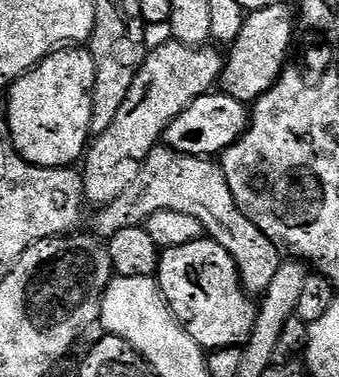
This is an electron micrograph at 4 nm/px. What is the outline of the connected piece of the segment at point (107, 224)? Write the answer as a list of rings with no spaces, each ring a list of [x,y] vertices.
[[[156,146],[141,166],[141,174],[137,174],[133,186],[96,211],[99,213],[95,216],[94,235],[106,242],[113,234],[117,234],[117,230],[146,225],[147,219],[157,214],[157,210],[193,214],[193,218],[203,224],[206,235],[229,250],[239,271],[239,281],[248,297],[259,298],[265,290],[269,290],[281,263],[281,249],[265,238],[265,234],[261,234],[261,230],[257,230],[257,226],[253,226],[245,214],[241,214],[223,169],[214,159],[182,156],[169,147]]]

